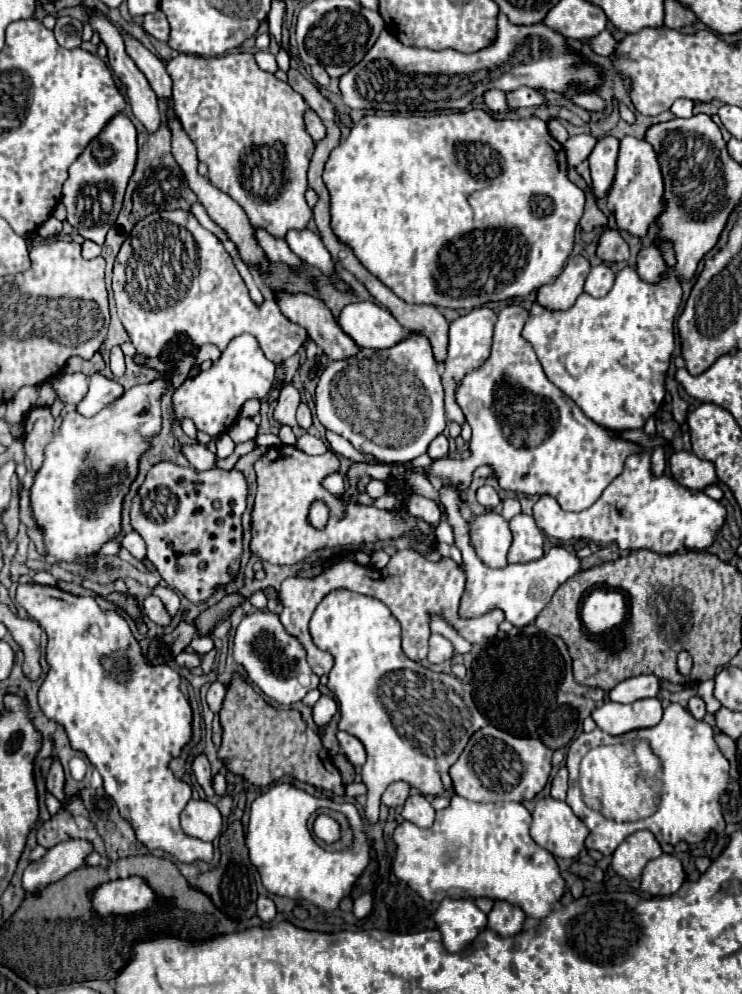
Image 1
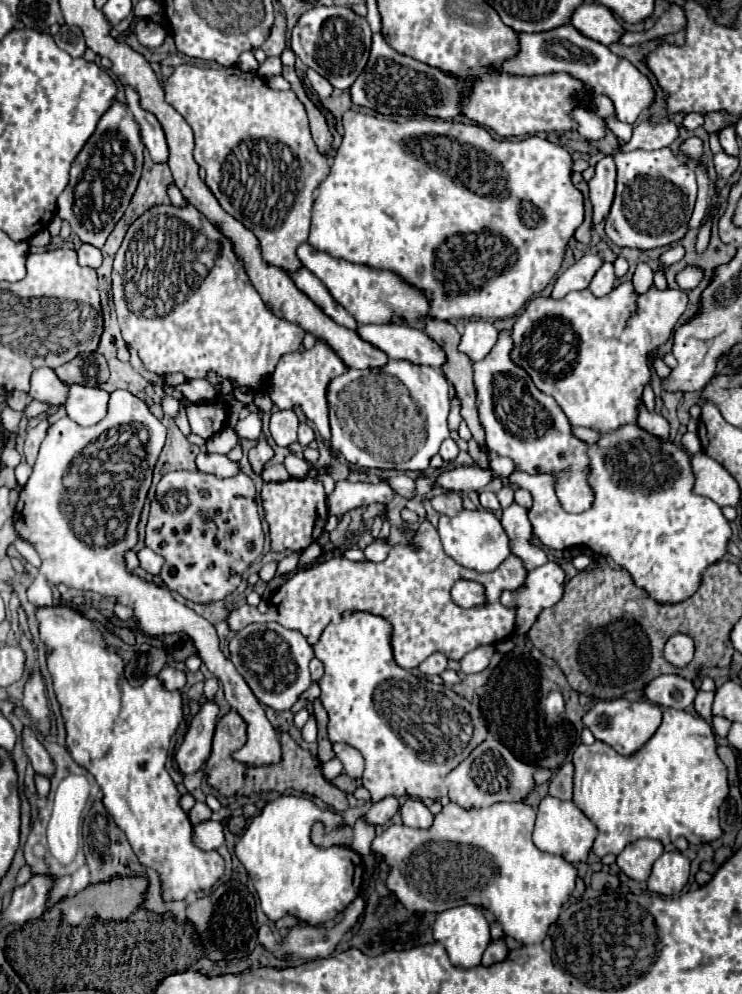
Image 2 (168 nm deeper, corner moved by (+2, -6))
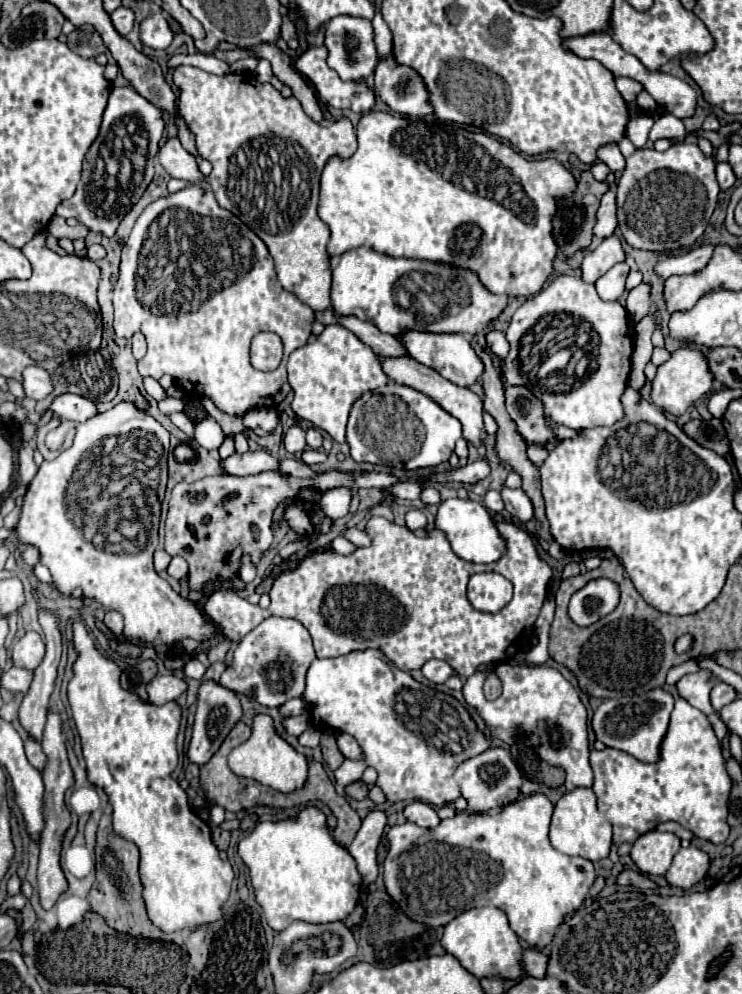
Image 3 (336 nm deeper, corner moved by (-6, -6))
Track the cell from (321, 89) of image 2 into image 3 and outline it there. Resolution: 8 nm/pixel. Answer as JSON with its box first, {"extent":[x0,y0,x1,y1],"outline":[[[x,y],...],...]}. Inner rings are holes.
{"extent":[295,47,375,113],"outline":[[[313,47],[297,57],[295,67],[305,75],[317,89],[319,97],[331,107],[351,109],[359,113],[371,111],[375,105],[375,93],[365,83],[341,81],[339,75],[327,67],[325,47]]]}

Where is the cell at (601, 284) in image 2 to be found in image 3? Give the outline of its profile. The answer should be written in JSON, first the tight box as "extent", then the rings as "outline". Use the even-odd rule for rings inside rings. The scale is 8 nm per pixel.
{"extent":[595,263,629,301],"outline":[[[617,263],[613,265],[603,277],[597,279],[595,287],[597,293],[603,301],[617,301],[617,297],[625,291],[625,279],[629,275],[629,265],[627,263]]]}

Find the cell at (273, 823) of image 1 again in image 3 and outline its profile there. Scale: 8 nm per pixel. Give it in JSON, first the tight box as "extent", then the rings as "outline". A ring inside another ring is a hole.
{"extent":[239,805,361,931],"outline":[[[315,805],[299,807],[295,819],[281,819],[281,821],[265,821],[259,823],[247,837],[239,841],[239,857],[249,869],[251,885],[255,889],[255,899],[263,907],[267,923],[273,931],[283,931],[295,919],[307,923],[331,923],[343,921],[357,905],[361,895],[361,873],[355,865],[355,859],[349,855],[347,849],[339,847],[327,827],[325,813]]]}

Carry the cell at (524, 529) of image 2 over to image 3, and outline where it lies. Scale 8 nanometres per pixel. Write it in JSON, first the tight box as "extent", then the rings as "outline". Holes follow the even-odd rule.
{"extent":[501,487,533,523],"outline":[[[503,487],[501,495],[503,495],[503,501],[505,501],[505,509],[509,511],[509,515],[513,519],[517,519],[519,523],[529,523],[533,519],[533,505],[531,505],[531,501],[529,501],[529,497],[525,495],[523,489]]]}

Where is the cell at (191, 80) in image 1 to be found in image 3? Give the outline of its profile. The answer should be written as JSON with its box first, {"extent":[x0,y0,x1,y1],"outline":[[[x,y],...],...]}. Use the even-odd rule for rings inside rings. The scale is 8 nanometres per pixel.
{"extent":[173,65,357,311],"outline":[[[179,65],[179,67],[175,69],[175,73],[173,73],[173,83],[179,87],[179,113],[185,117],[189,129],[191,129],[191,131],[195,133],[195,137],[197,137],[197,151],[199,151],[199,155],[201,155],[203,159],[207,159],[207,161],[213,165],[213,173],[211,173],[211,177],[209,177],[207,181],[209,181],[209,185],[211,185],[211,189],[213,189],[213,193],[215,193],[217,203],[219,203],[223,209],[235,213],[253,233],[257,233],[257,235],[265,241],[265,245],[267,245],[271,257],[275,259],[277,277],[279,277],[281,285],[283,285],[287,291],[291,291],[293,295],[297,295],[297,299],[303,301],[305,305],[309,305],[313,311],[325,311],[325,309],[329,309],[329,307],[331,307],[331,301],[329,301],[331,271],[329,271],[329,255],[327,255],[327,251],[325,251],[325,245],[327,245],[327,241],[329,241],[329,229],[327,229],[327,225],[325,225],[325,223],[319,219],[319,215],[317,215],[317,207],[319,207],[319,179],[321,179],[323,167],[327,165],[327,161],[329,161],[331,157],[337,155],[339,159],[347,159],[347,157],[351,157],[351,155],[355,153],[355,149],[357,149],[357,137],[355,137],[355,129],[353,129],[351,121],[349,121],[349,119],[343,119],[343,121],[335,121],[333,125],[323,127],[323,125],[319,125],[319,123],[315,123],[311,117],[307,117],[307,113],[303,113],[303,107],[299,105],[299,101],[295,99],[295,95],[283,97],[281,91],[277,91],[271,83],[259,83],[259,81],[257,81],[257,87],[255,87],[255,85],[251,85],[251,83],[249,83],[243,75],[239,75],[239,73],[227,73],[227,75],[223,75],[223,77],[217,77],[217,75],[211,75],[211,73],[203,71],[203,69],[199,69],[199,67]]]}

